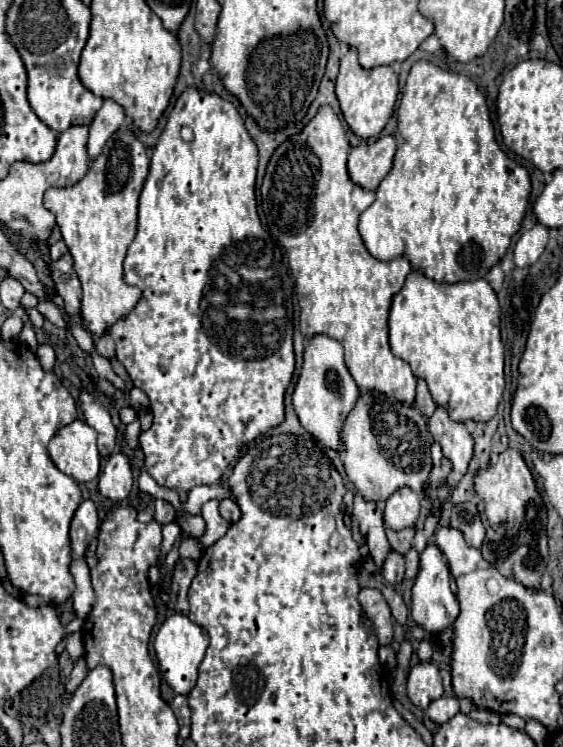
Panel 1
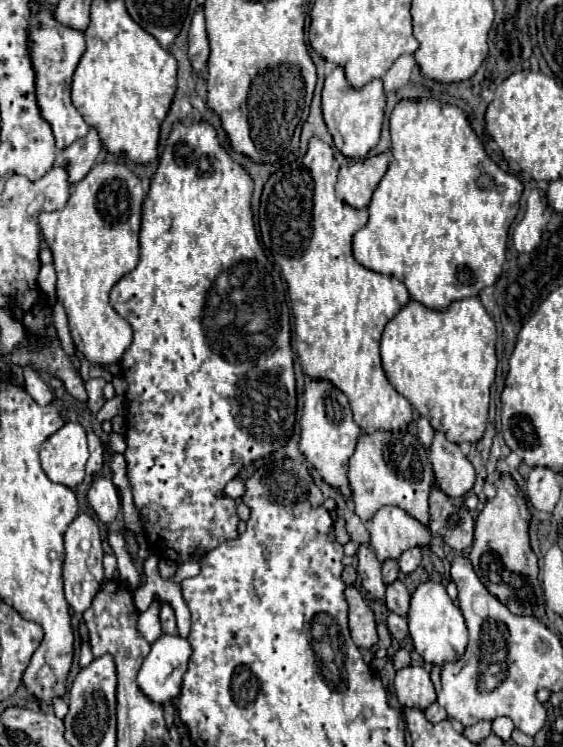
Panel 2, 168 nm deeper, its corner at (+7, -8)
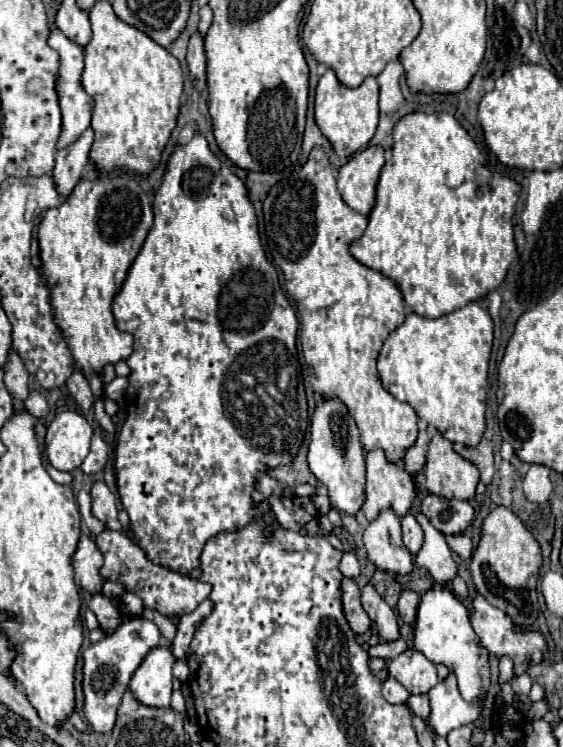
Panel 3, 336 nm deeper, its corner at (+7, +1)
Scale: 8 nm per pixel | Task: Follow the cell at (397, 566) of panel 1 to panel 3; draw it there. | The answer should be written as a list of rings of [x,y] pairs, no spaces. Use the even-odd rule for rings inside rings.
[[[405,590],[397,602],[397,610],[399,610],[399,618],[407,624],[415,624],[415,614],[417,614],[417,606],[419,606],[419,594],[413,590]]]

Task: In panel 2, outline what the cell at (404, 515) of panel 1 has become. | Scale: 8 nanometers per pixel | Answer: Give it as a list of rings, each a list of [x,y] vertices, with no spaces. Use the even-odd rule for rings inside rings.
[[[385,505],[373,517],[371,547],[381,561],[399,559],[405,549],[430,545],[431,533],[401,507]]]

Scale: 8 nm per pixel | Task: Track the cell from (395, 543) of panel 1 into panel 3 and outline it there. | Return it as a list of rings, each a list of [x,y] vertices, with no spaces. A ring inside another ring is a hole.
[[[377,570],[375,574],[373,574],[373,578],[371,578],[371,584],[375,586],[375,590],[379,592],[379,596],[391,606],[391,608],[395,608],[395,604],[397,604],[397,600],[399,600],[399,584],[395,582],[395,576],[393,574],[389,574],[389,572],[381,572],[381,570]]]

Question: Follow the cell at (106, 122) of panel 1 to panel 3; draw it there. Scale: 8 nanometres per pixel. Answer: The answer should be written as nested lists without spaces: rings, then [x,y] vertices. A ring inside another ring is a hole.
[[[89,128],[75,144],[63,148],[57,152],[57,164],[53,170],[53,182],[57,192],[67,198],[71,190],[75,188],[75,182],[79,182],[83,168],[89,162],[89,150],[93,142],[93,130]]]

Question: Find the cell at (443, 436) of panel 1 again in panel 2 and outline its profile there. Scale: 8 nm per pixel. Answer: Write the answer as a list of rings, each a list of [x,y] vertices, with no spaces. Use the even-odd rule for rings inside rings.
[[[435,431],[429,447],[429,459],[437,477],[437,483],[449,497],[463,497],[475,483],[475,469],[471,461],[461,453],[457,443],[451,443],[443,431]]]

